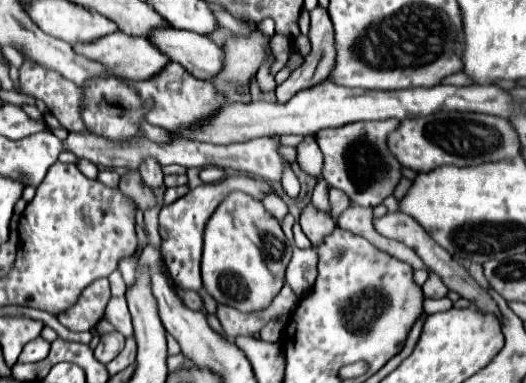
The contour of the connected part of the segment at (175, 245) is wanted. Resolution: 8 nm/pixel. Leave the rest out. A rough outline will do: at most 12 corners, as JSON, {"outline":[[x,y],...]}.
{"outline":[[247,175],[203,183],[161,209],[171,279],[199,291],[203,227],[233,191],[263,201],[275,189]]}

